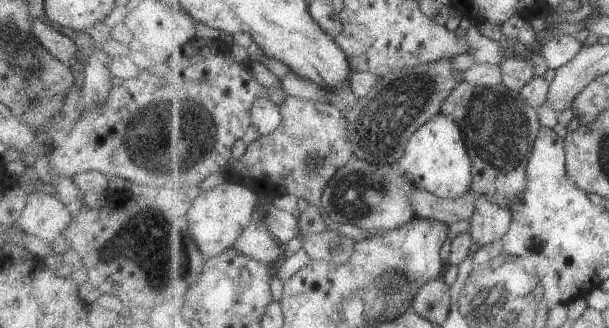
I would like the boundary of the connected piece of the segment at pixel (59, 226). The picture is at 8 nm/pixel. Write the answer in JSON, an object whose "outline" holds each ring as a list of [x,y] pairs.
{"outline":[[[34,192],[26,196],[24,207],[16,221],[20,231],[39,237],[47,243],[60,240],[73,218],[69,209],[50,194]]]}

